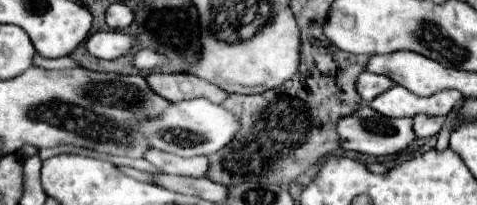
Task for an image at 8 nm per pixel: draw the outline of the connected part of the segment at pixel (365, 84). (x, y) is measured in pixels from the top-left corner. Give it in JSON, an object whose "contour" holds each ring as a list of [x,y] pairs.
{"contour":[[[361,73],[357,77],[357,83],[355,83],[355,89],[359,93],[359,97],[363,101],[371,101],[373,97],[381,95],[385,89],[389,89],[393,85],[393,81],[385,75],[375,75],[375,73]]]}

